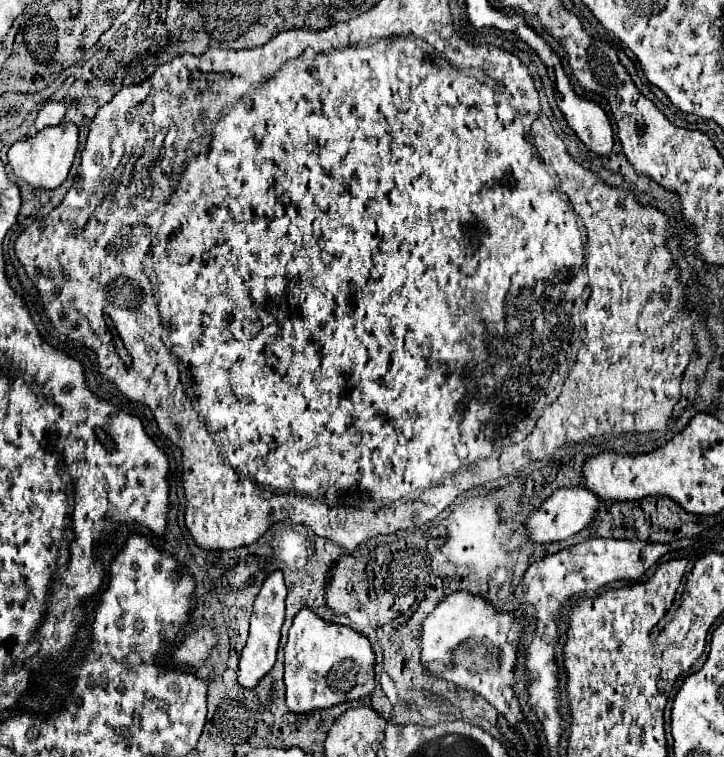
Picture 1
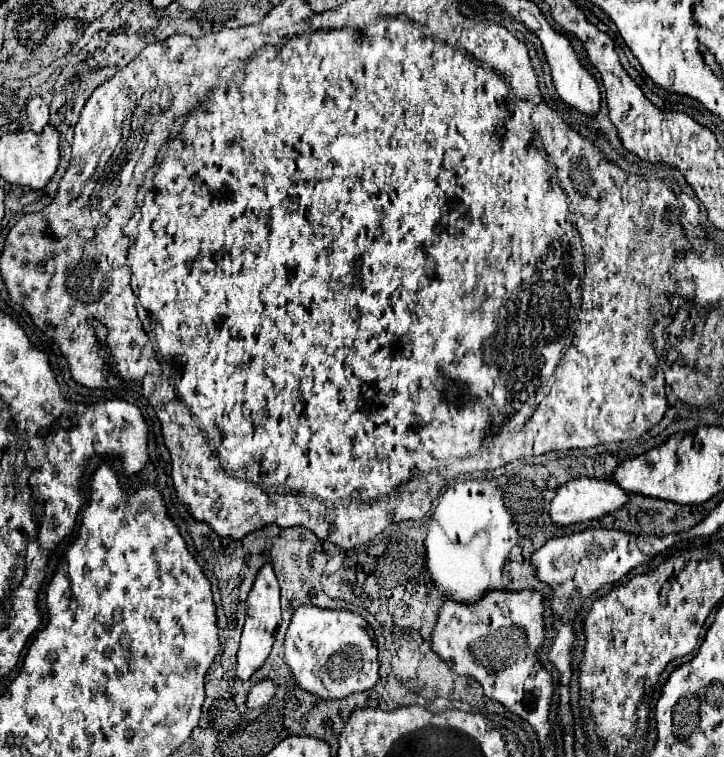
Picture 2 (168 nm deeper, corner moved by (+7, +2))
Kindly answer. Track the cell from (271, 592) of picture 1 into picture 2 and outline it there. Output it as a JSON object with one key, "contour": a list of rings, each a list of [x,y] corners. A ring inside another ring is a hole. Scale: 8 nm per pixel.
{"contour":[[[265,563],[257,577],[255,583],[249,591],[247,597],[247,619],[243,625],[243,635],[241,635],[241,647],[237,653],[237,677],[241,677],[243,681],[249,679],[269,657],[271,653],[271,645],[275,641],[275,631],[281,623],[281,607],[279,607],[279,583],[277,577],[273,573],[273,565]]]}

